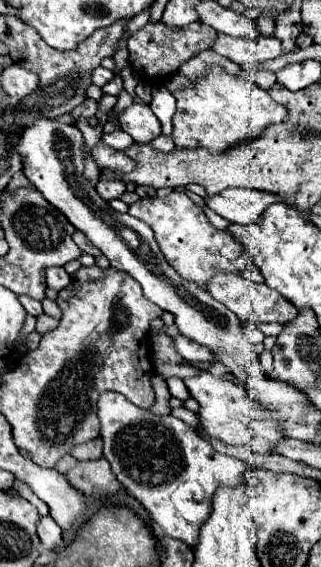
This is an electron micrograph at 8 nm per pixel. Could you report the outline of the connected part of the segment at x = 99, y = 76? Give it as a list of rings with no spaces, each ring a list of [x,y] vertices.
[[[99,67],[99,69],[95,69],[95,73],[93,73],[93,83],[99,85],[99,87],[103,87],[103,85],[107,85],[113,77],[115,77],[113,71],[109,71],[109,69],[105,69],[105,67]]]

